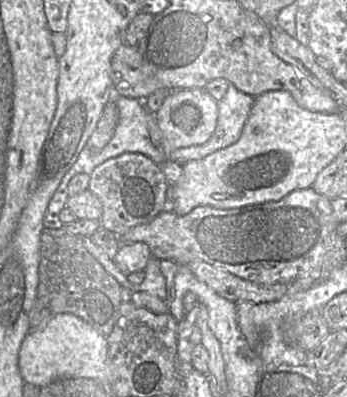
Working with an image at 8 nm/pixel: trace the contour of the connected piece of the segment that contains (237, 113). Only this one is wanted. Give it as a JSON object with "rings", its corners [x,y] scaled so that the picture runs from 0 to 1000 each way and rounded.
{"rings":[[[660,209],[654,232],[628,254],[628,297],[620,330],[599,355],[499,378],[490,403],[527,413],[582,401],[631,375],[677,360],[695,343],[735,244]]]}

